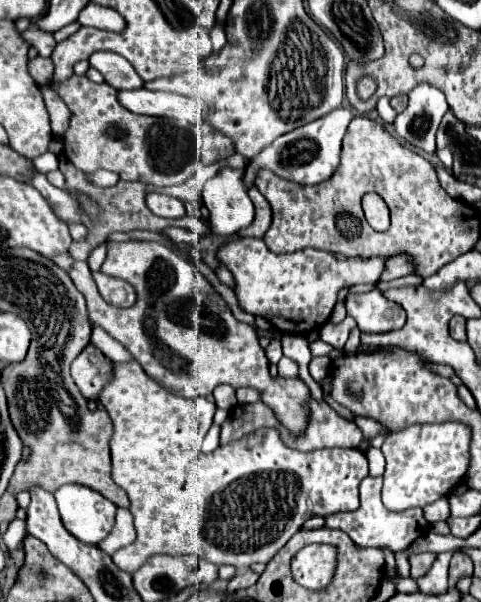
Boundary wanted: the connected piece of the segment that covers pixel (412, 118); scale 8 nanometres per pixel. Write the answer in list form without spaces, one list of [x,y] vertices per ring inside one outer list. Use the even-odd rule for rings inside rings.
[[[423,82],[421,88],[409,92],[409,106],[405,112],[397,114],[395,130],[409,144],[425,152],[433,152],[435,132],[443,114],[445,94],[439,88]]]

